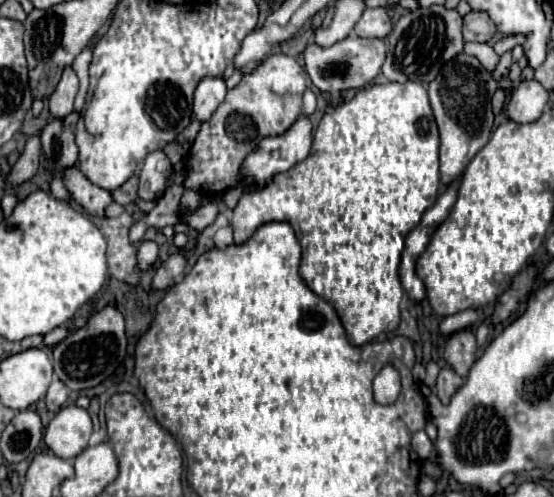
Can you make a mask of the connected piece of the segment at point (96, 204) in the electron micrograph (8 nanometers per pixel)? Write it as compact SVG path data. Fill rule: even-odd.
M71 166L71 170L63 170L63 182L71 194L71 198L81 204L87 212L95 216L103 216L103 210L107 204L111 204L111 192L91 184L77 166Z

